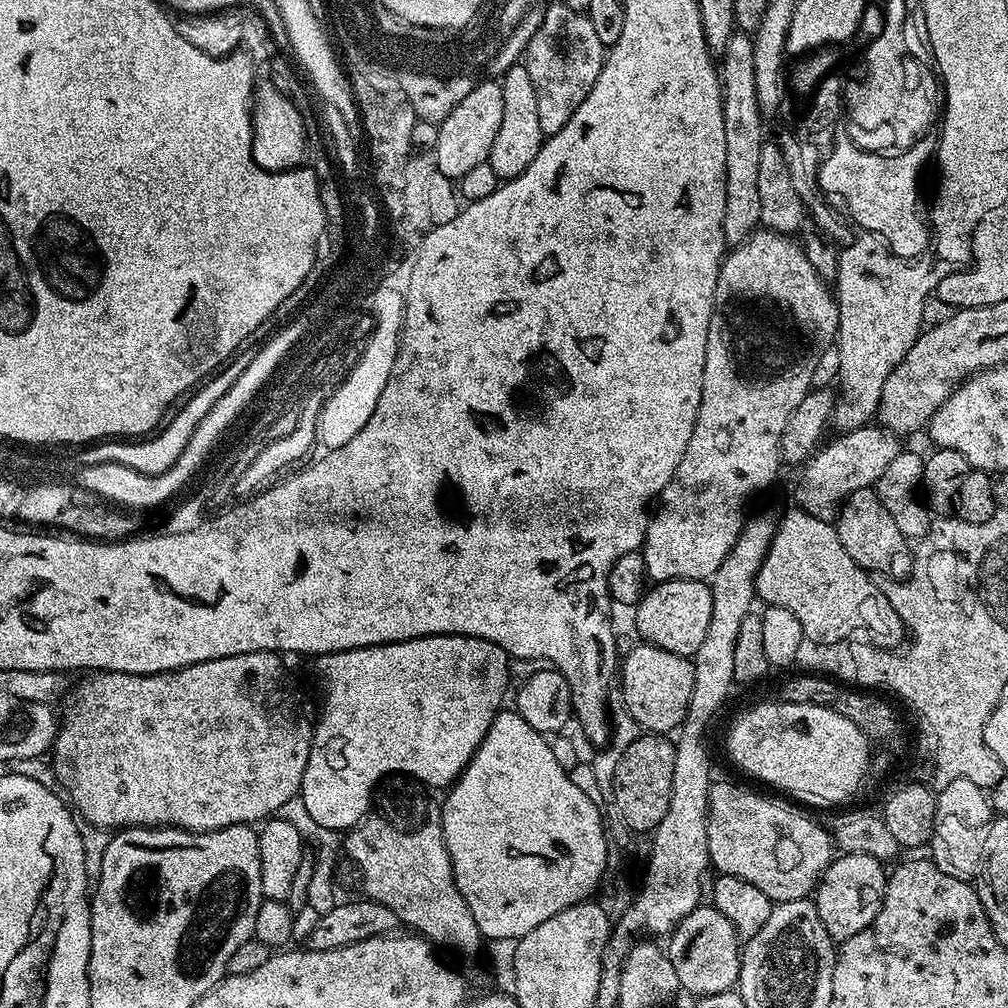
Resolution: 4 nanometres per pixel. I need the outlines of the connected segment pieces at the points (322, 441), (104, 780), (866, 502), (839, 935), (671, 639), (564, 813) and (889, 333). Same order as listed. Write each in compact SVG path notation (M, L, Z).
M376 293L375 309L378 310L380 329L375 339L365 352L364 360L356 372L349 374L346 382L333 392L333 396L322 406L317 418L316 442L314 452L317 457L330 450L338 450L338 446L346 446L366 422L370 422L370 414L374 414L374 406L378 406L378 397L386 387L386 378L390 378L390 370L394 370L394 358L398 358L400 333L404 331L404 311L400 309L399 297Z
M251 652L153 676L125 672L85 675L88 677L63 697L56 741L50 749L52 772L68 791L67 799L79 819L109 830L184 828L188 832L217 832L226 826L256 826L275 817L286 802L298 796L314 731L313 721L308 721L300 709L300 696L280 660L274 652Z
M872 488L852 492L850 498L844 501L834 523L846 554L850 554L850 558L854 558L854 562L865 572L883 572L885 576L893 578L904 578L911 573L914 552L910 541L902 534L902 530L898 530L894 517L886 510L886 506L882 506L878 494Z
M849 852L837 855L830 867L824 871L814 889L814 899L818 918L822 918L822 926L826 926L826 934L830 934L833 942L854 938L858 930L866 930L866 926L874 922L884 901L884 888L888 885L884 868L885 865L870 858L870 854Z
M662 580L653 583L640 603L635 605L636 632L643 643L670 650L670 654L692 658L706 638L713 610L712 589L705 581Z
M515 710L497 712L490 730L486 730L486 738L482 738L472 760L447 789L446 795L448 797L443 797L440 806L444 845L450 858L454 882L466 898L466 906L470 906L470 914L474 914L474 922L478 922L478 930L485 941L494 939L519 940L520 937L530 934L530 930L534 930L534 926L542 926L542 922L546 922L546 918L554 918L554 914L595 897L596 887L601 887L603 874L607 870L607 856L610 853L608 836L604 833L604 820L600 817L601 805L588 798L582 790L578 790L577 786L574 786L569 772L562 770L562 766L558 766L558 758L554 758L554 750L549 737L543 732L534 730L534 726L526 723L526 718L519 716Z
M860 234L853 244L839 249L838 274L834 281L834 295L838 306L838 330L834 337L834 347L838 350L840 366L838 369L838 385L840 392L836 396L836 405L830 421L837 433L853 432L865 427L868 419L876 416L882 398L882 386L886 386L886 378L890 378L890 370L906 358L906 350L914 346L922 329L925 327L922 318L922 306L929 296L933 295L938 283L936 264L929 258L917 258L913 261L903 260L889 252L883 240L871 235Z

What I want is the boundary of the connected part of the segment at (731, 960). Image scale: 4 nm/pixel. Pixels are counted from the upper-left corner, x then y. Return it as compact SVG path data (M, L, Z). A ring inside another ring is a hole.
M697 906L690 914L686 914L686 918L682 918L682 922L678 922L667 937L666 951L674 966L674 974L678 974L678 982L685 993L693 992L693 997L699 998L730 992L737 987L740 978L742 941L736 935L730 918L726 918L726 914L722 914L717 908Z

